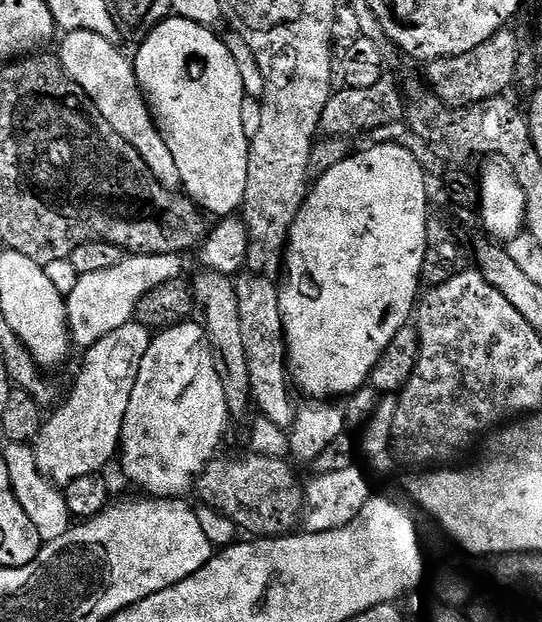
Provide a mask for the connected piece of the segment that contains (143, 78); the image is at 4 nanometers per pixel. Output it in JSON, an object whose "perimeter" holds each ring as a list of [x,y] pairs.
{"perimeter":[[[169,16],[155,26],[144,39],[139,43],[140,51],[134,54],[134,65],[136,68],[136,79],[140,89],[144,91],[148,105],[152,111],[152,117],[156,119],[156,125],[160,127],[161,134],[164,135],[166,144],[170,152],[174,155],[174,164],[178,164],[178,176],[183,193],[191,198],[205,215],[213,216],[217,219],[227,218],[235,215],[244,205],[246,196],[246,168],[248,167],[248,144],[249,139],[246,132],[242,132],[242,104],[246,97],[244,85],[242,84],[242,75],[238,72],[238,64],[234,64],[234,56],[230,56],[230,50],[227,48],[225,39],[219,34],[216,35],[215,29],[198,24],[194,20],[186,20]]]}

